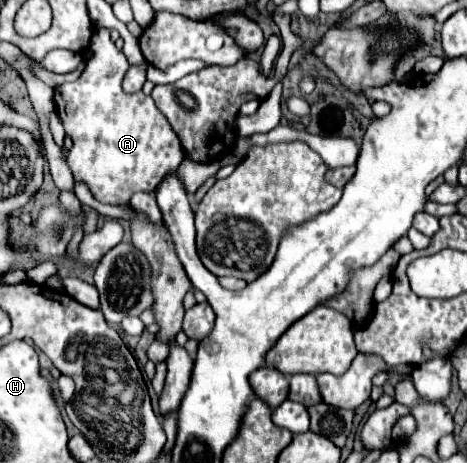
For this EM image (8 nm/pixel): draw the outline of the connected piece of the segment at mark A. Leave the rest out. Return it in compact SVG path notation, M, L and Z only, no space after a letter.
M97 29L90 42L93 57L73 83L55 89L55 109L73 139L67 165L77 183L85 183L91 195L109 205L127 205L133 193L153 191L165 171L173 171L183 161L183 149L169 127L165 115L141 115L141 109L113 105L113 89L121 83L121 51L113 45L110 30Z

